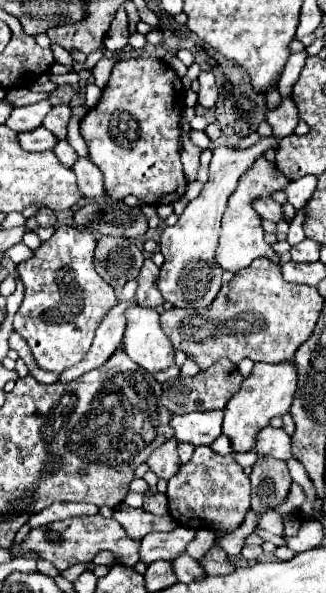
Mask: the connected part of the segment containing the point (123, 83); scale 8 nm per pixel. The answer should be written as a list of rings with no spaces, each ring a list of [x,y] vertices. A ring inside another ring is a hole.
[[[135,57],[117,61],[99,103],[81,119],[91,161],[105,177],[107,195],[137,197],[145,205],[167,205],[187,189],[181,167],[181,113],[185,89],[179,75],[161,59]]]

